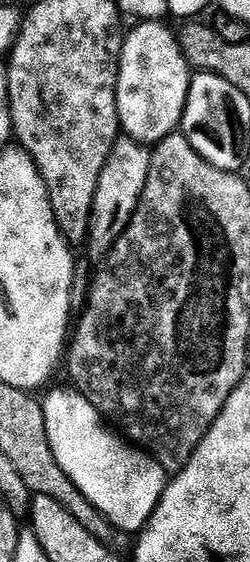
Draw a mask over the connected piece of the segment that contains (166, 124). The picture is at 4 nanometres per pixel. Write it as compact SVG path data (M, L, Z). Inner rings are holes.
M140 21L133 26L135 28L130 33L129 31L126 33L121 45L121 69L117 72L117 113L121 119L121 132L124 133L124 135L129 136L131 139L137 140L140 144L144 144L146 146L157 145L160 140L167 138L169 135L178 131L181 116L185 113L185 103L189 100L191 67L181 50L178 35L173 30L171 32L166 26L167 24L164 21ZM173 52L177 52L177 60L165 60L165 56L173 56ZM157 60L165 60L165 68L161 68L161 64L157 64Z

